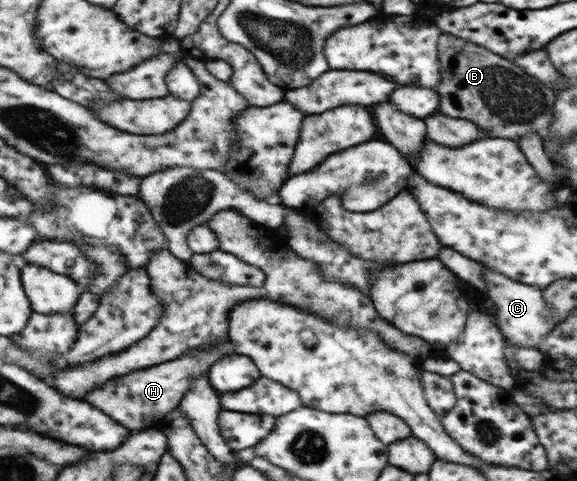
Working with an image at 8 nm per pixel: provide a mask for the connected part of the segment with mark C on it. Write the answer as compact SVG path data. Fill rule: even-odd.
M486 267L482 278L487 283L486 297L492 300L496 308L495 323L499 327L503 337L508 338L514 345L525 349L526 347L540 350L540 345L546 335L550 335L552 329L559 325L558 318L552 316L552 310L544 302L544 290L536 286L528 286L514 281Z

